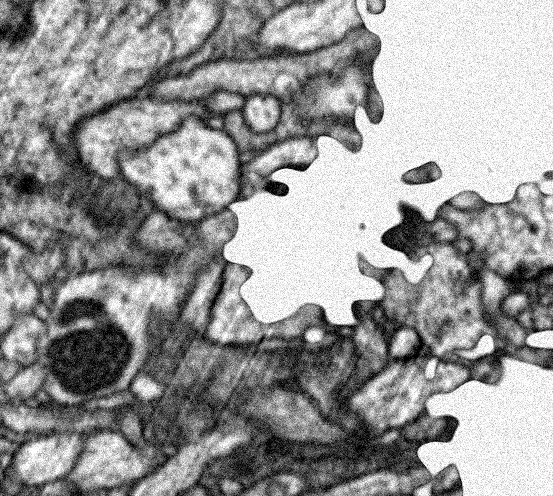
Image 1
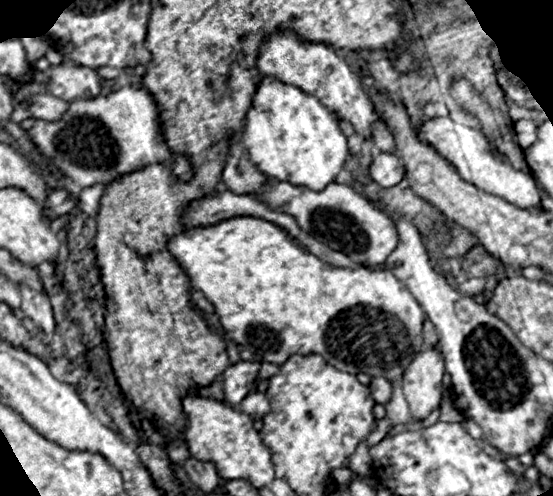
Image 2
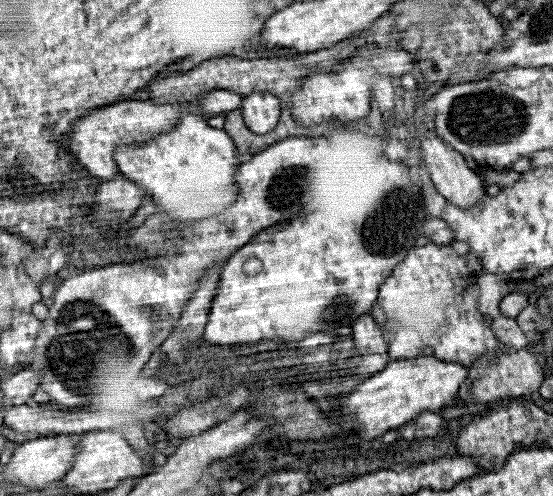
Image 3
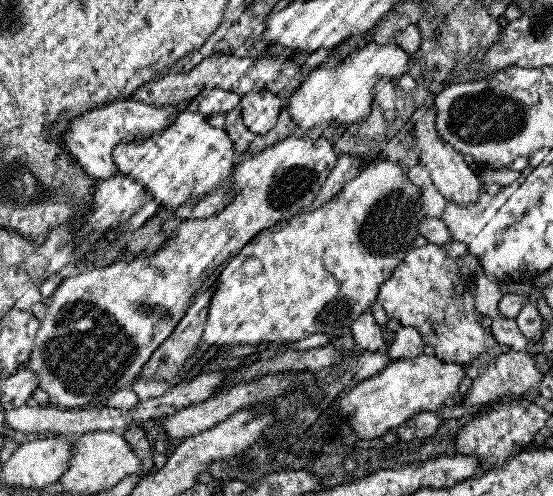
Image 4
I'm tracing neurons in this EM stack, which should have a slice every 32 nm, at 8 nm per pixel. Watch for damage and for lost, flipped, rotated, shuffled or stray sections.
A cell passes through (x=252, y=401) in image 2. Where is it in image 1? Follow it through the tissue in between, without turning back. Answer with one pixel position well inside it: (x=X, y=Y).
(x=406, y=343)

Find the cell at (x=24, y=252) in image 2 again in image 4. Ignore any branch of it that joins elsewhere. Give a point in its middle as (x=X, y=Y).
(x=100, y=459)

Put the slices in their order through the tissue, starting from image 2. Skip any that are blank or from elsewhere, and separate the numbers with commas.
2, 1, 3, 4

